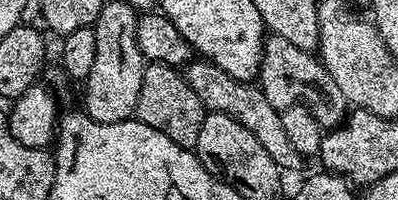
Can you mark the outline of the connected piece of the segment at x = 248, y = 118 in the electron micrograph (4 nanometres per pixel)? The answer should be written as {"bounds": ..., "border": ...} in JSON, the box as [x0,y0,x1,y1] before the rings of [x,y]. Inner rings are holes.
{"bounds":[185,58,305,173],"border":[[[202,58],[192,59],[186,65],[185,77],[193,94],[201,98],[207,112],[224,112],[229,114],[229,118],[237,118],[237,122],[241,122],[241,126],[245,126],[245,130],[249,130],[249,134],[253,134],[253,138],[257,138],[257,142],[265,146],[269,158],[277,162],[279,169],[290,173],[289,171],[295,172],[305,164],[305,157],[293,150],[293,142],[289,142],[289,134],[285,134],[285,126],[281,126],[280,109],[269,106],[269,98],[265,98],[262,88],[246,80],[237,80],[225,74],[225,70],[221,70],[211,61]]]}

